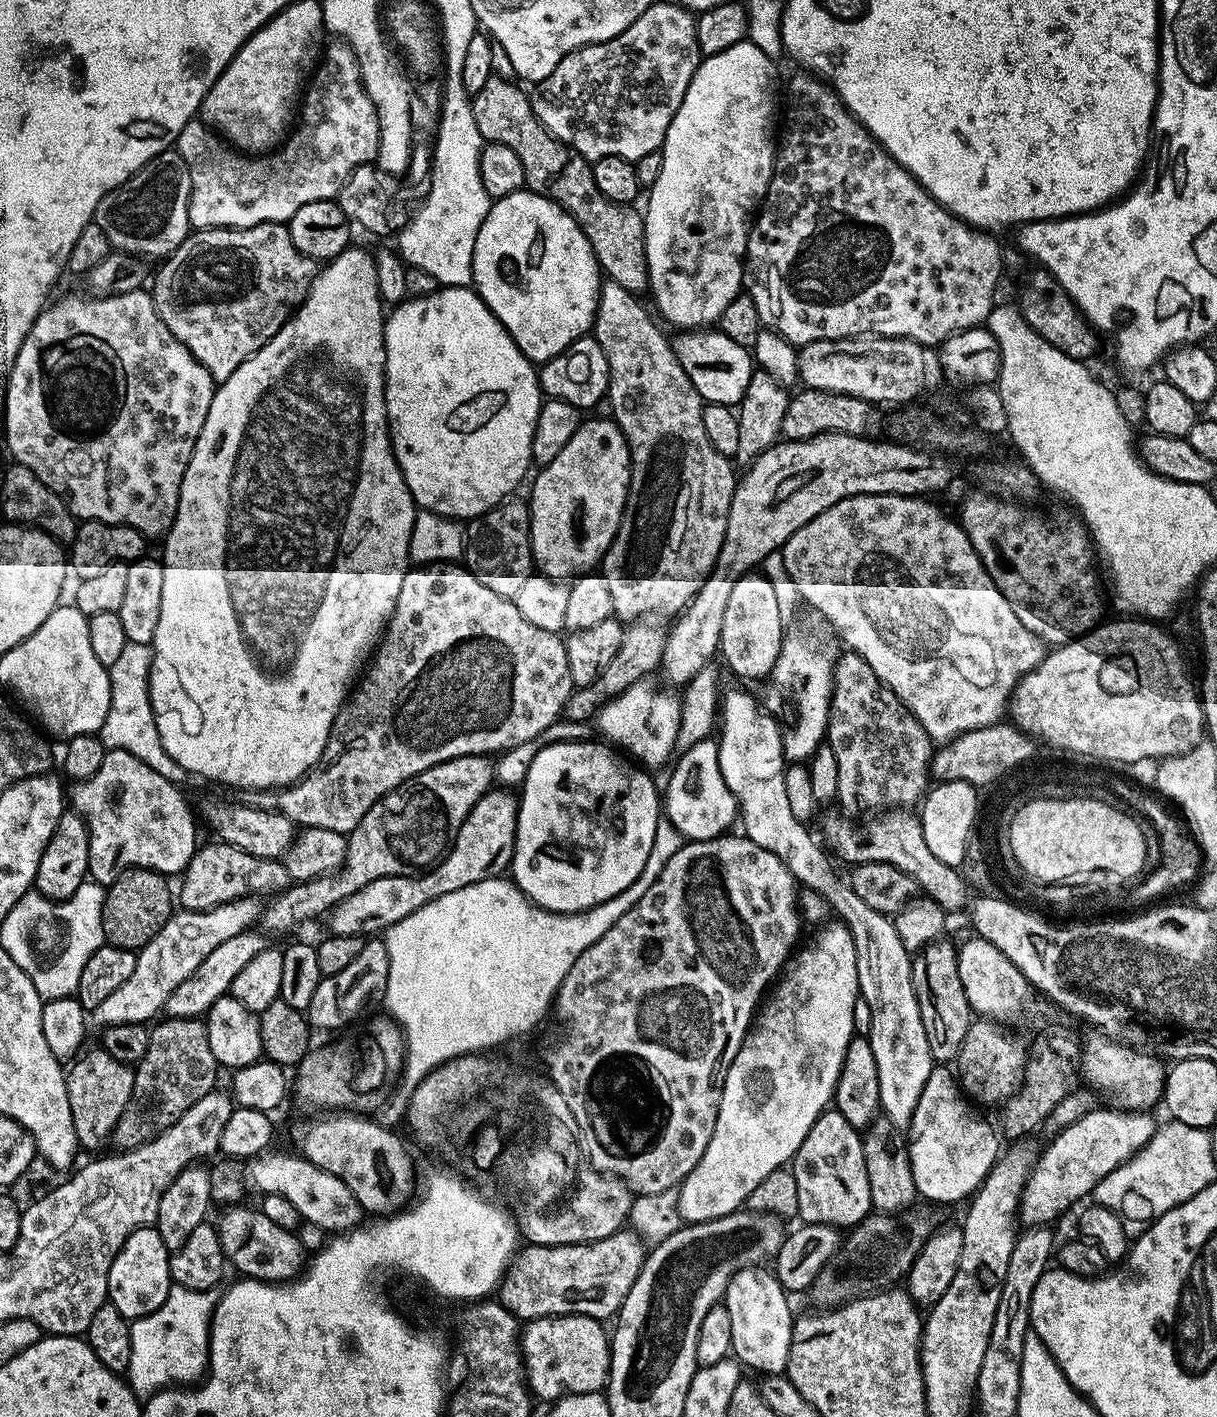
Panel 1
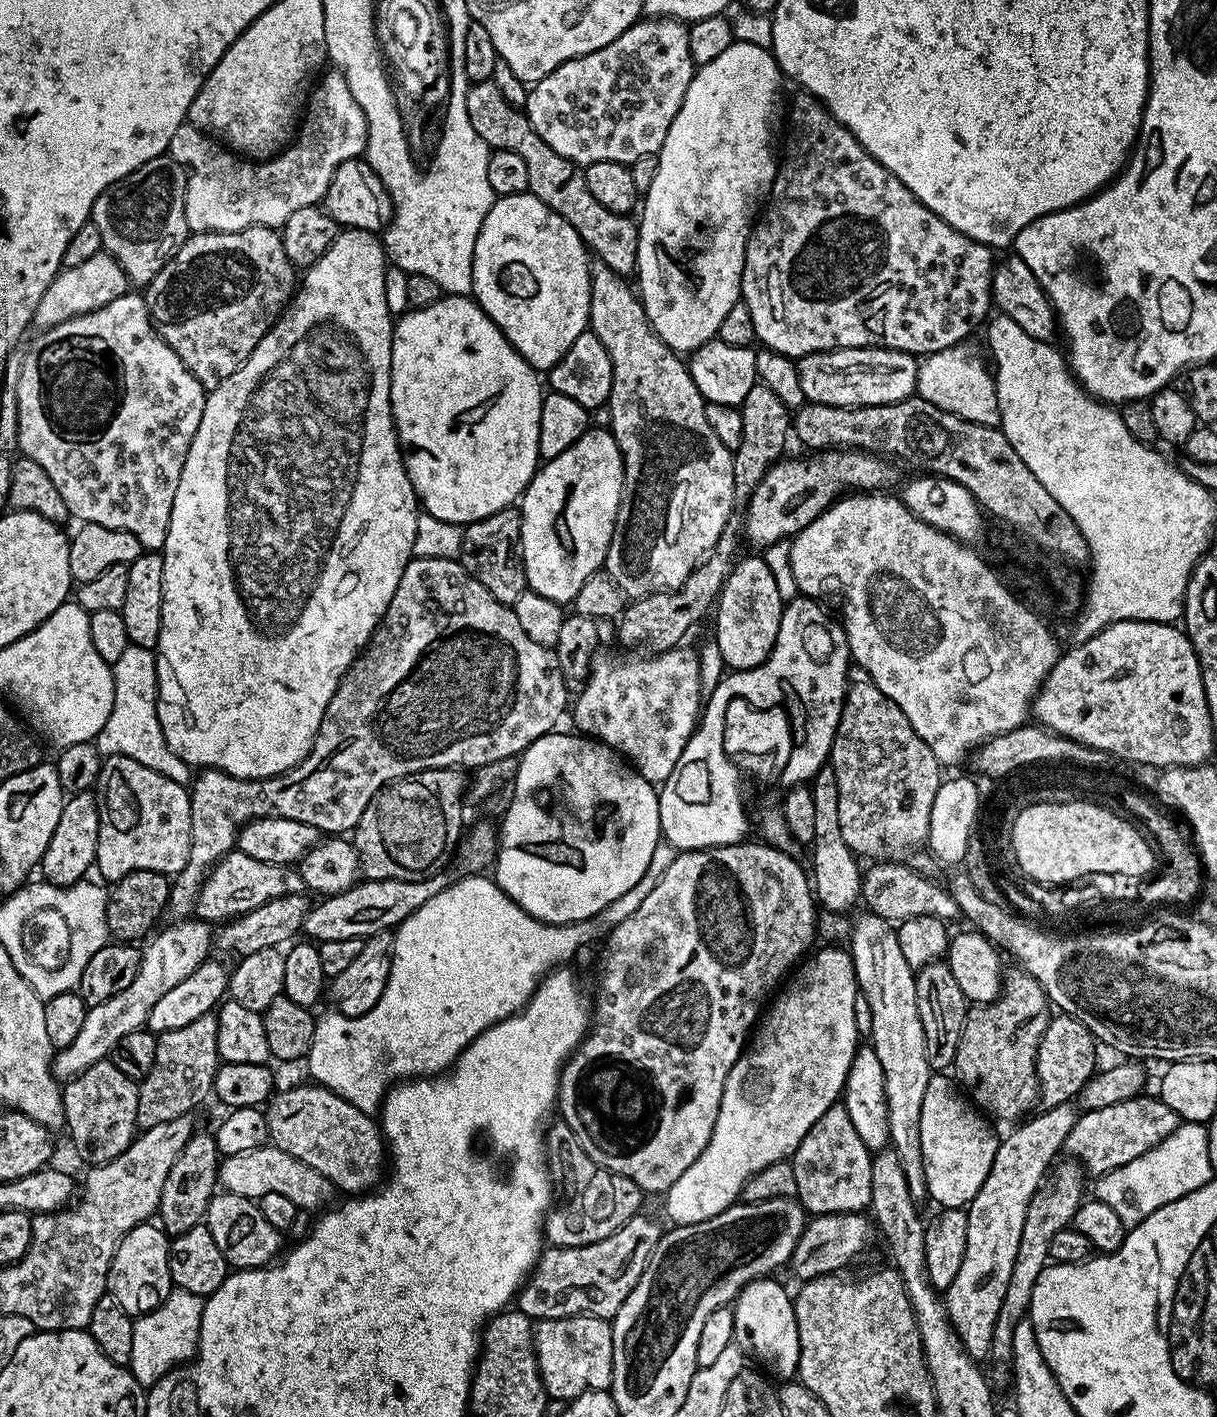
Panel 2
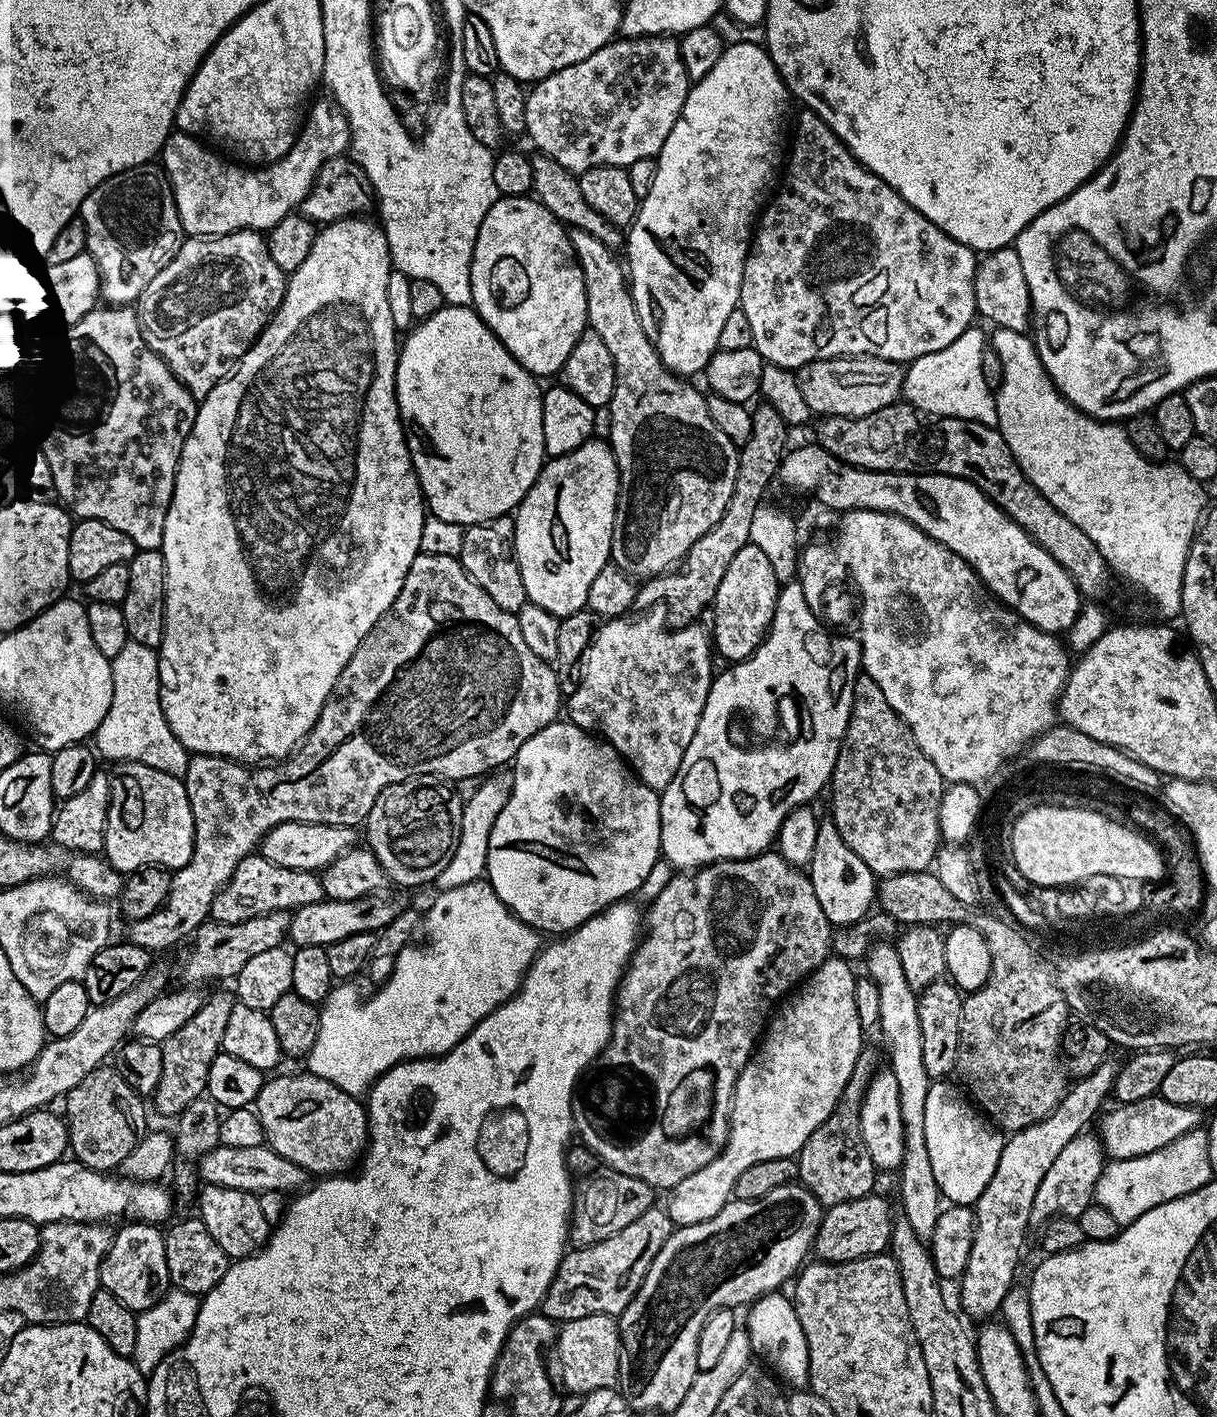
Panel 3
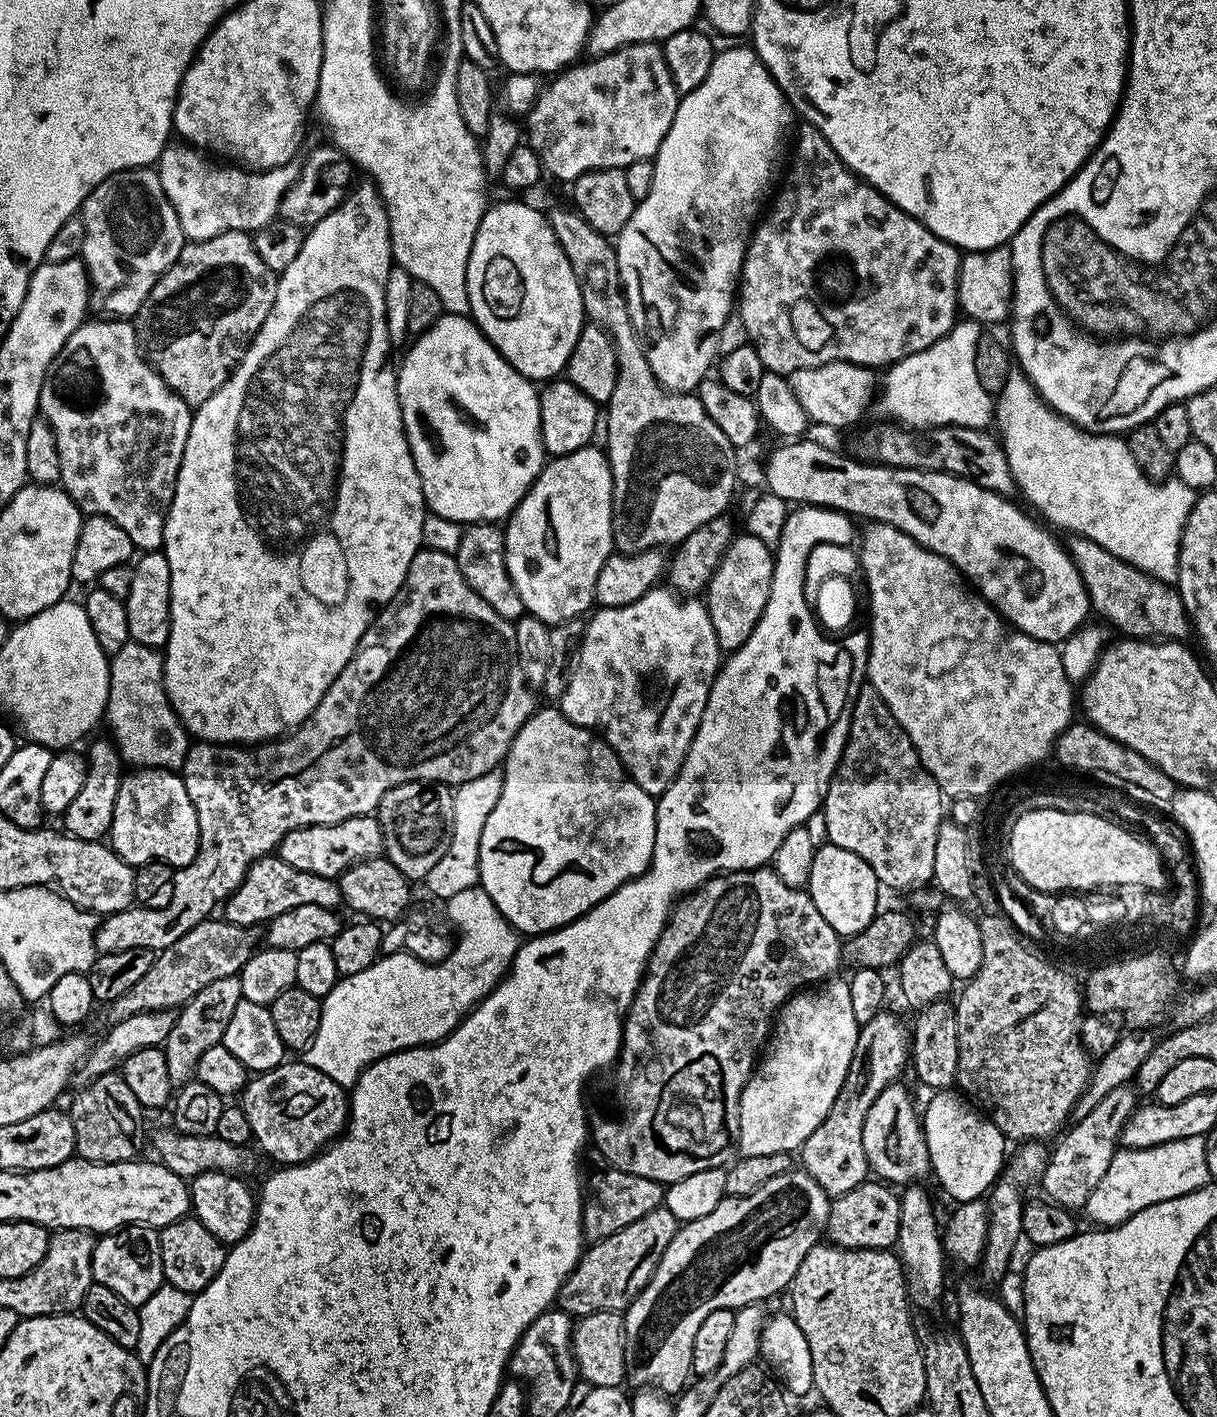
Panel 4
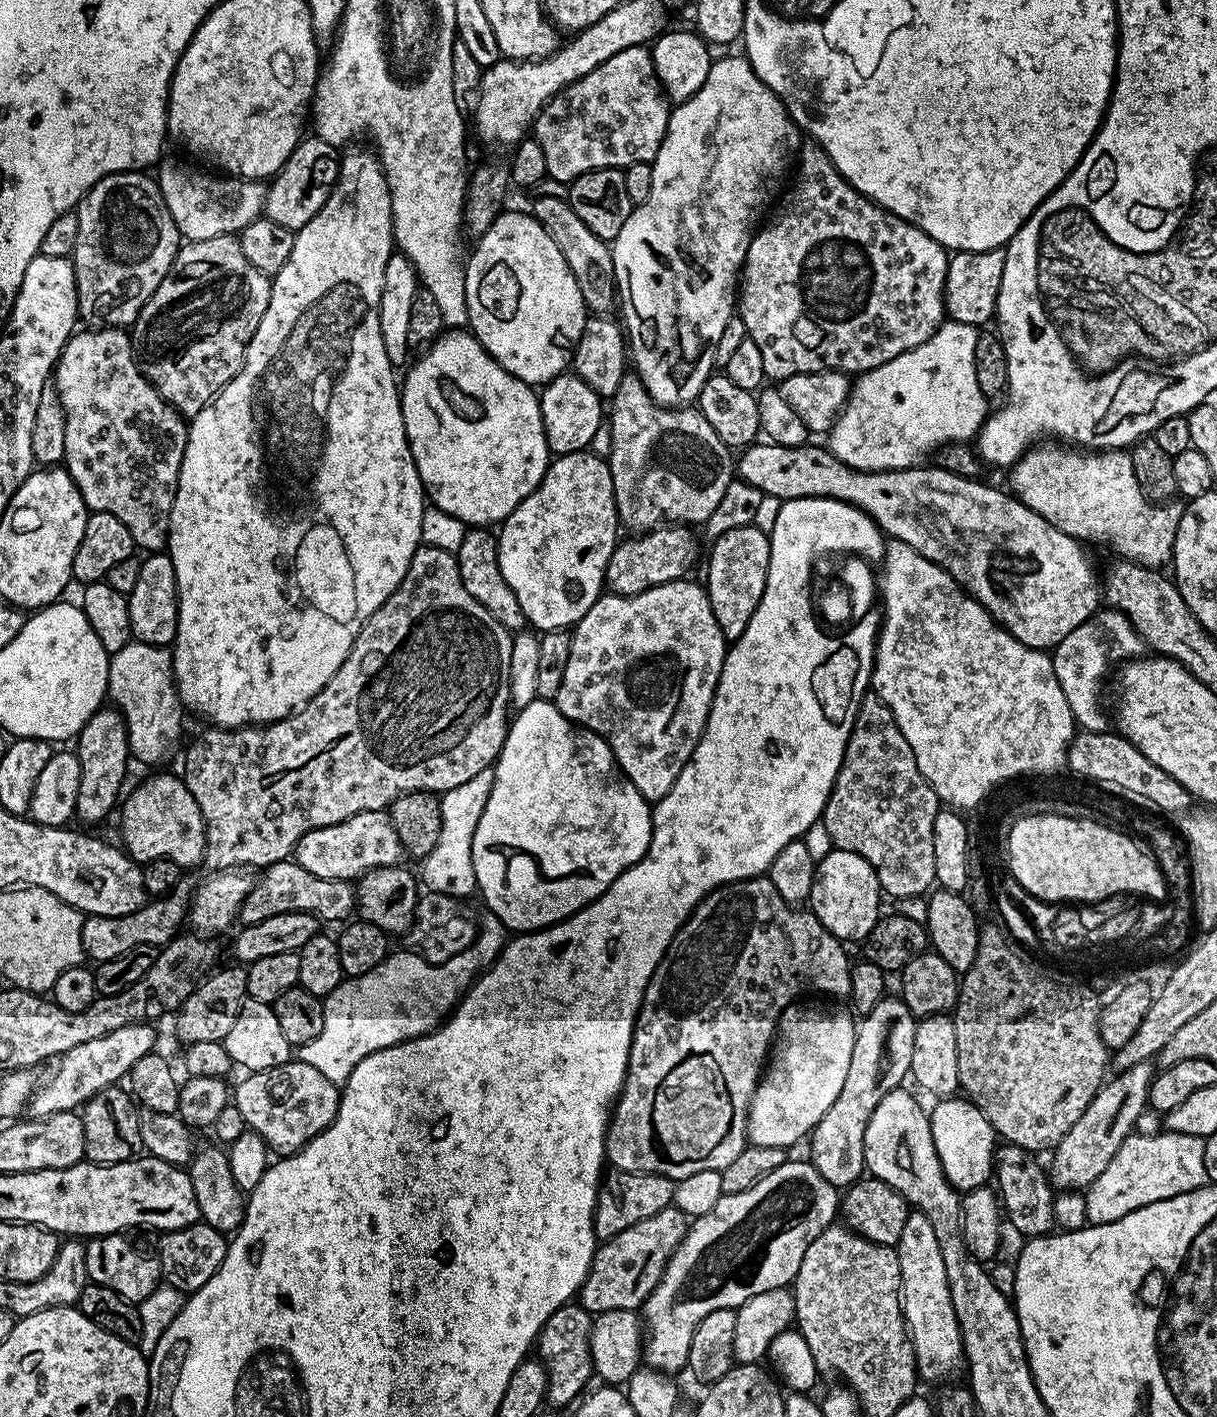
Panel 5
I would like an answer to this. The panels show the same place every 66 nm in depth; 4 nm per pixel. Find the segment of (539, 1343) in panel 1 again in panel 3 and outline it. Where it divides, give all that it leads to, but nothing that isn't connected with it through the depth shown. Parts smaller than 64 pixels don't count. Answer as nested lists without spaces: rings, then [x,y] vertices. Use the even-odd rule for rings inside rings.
[[[590,1314],[586,1318],[563,1321],[556,1333],[555,1356],[560,1363],[559,1383],[564,1383],[570,1391],[587,1394],[616,1388],[620,1382],[620,1326],[617,1317]]]

